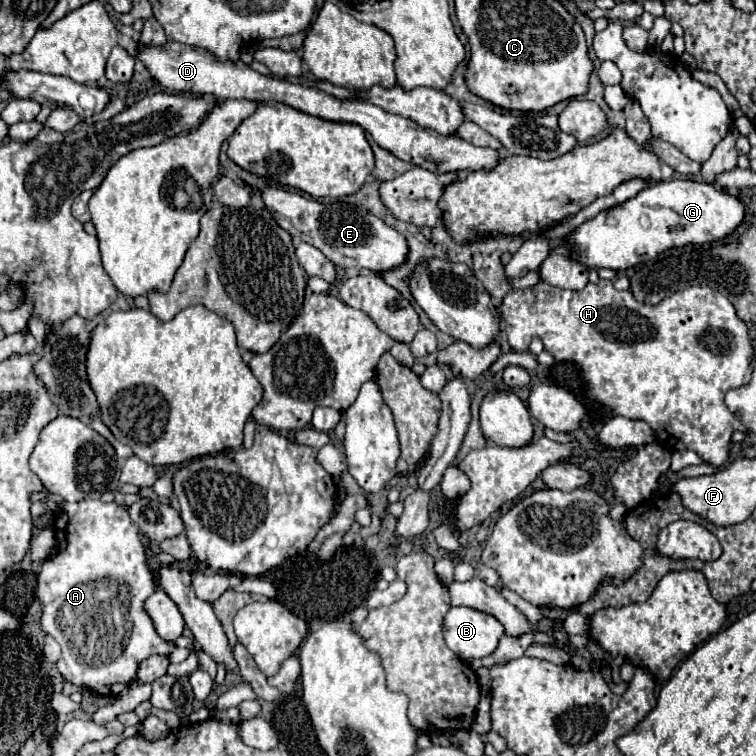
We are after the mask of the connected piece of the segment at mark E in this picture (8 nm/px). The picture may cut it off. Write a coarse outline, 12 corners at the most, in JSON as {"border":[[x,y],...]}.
{"border":[[260,186],[294,240],[336,266],[384,272],[404,236],[366,208]]}

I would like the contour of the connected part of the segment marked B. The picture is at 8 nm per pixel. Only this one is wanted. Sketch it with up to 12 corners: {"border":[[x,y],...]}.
{"border":[[472,608],[444,618],[448,648],[470,662],[492,654],[504,626]]}

